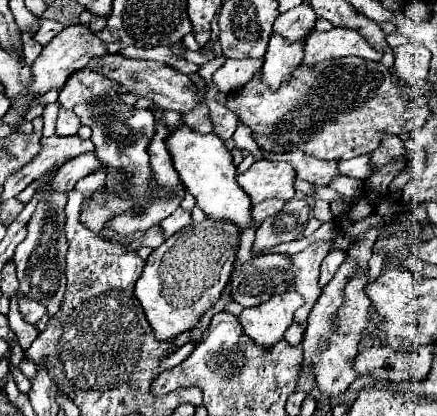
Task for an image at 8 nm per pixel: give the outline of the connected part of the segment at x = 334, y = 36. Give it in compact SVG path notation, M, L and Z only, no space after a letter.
M334 27L328 33L312 31L304 43L304 61L306 65L314 65L326 59L340 59L348 55L356 55L368 61L380 61L382 51L370 47L366 39L360 35L358 29L348 27Z

